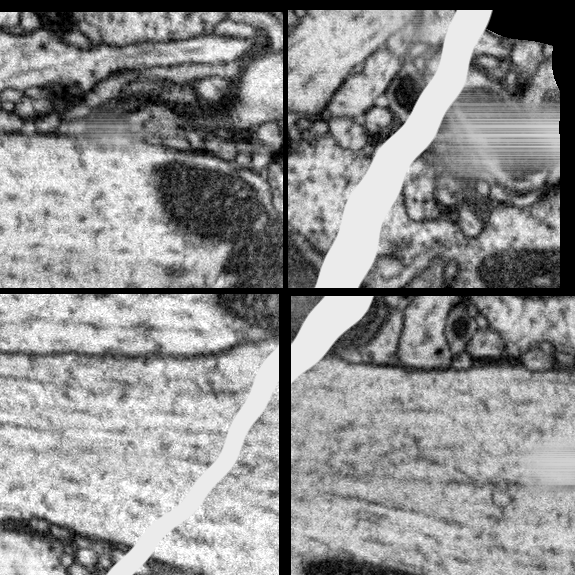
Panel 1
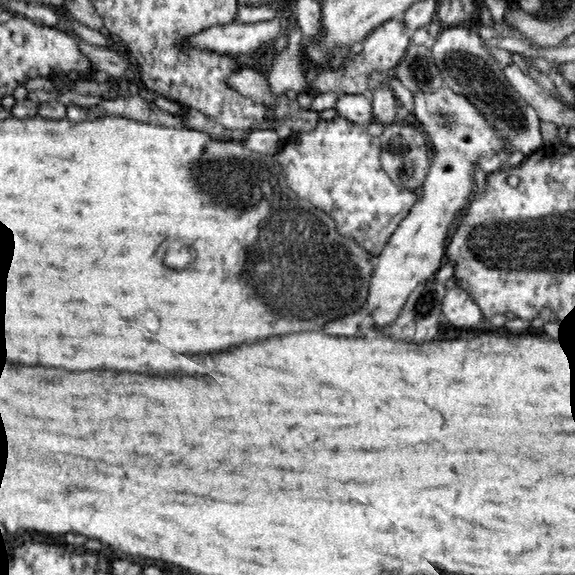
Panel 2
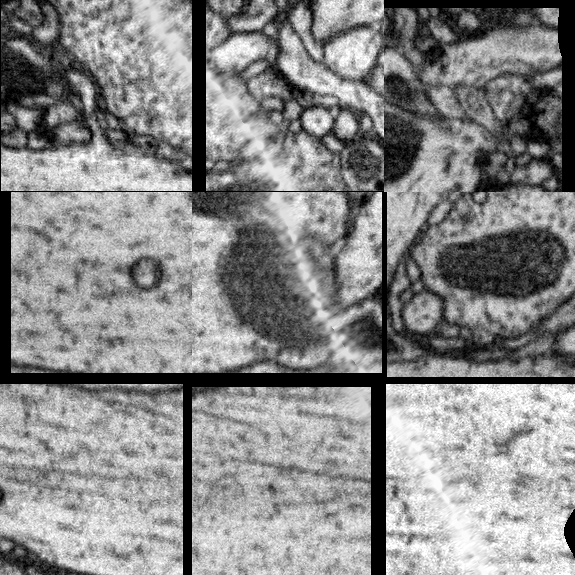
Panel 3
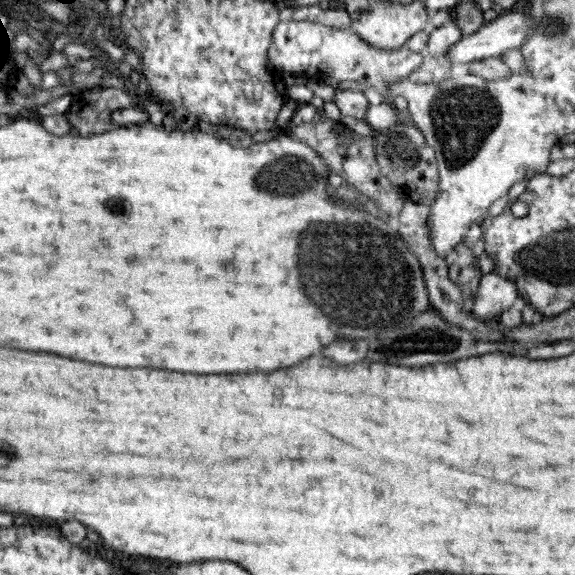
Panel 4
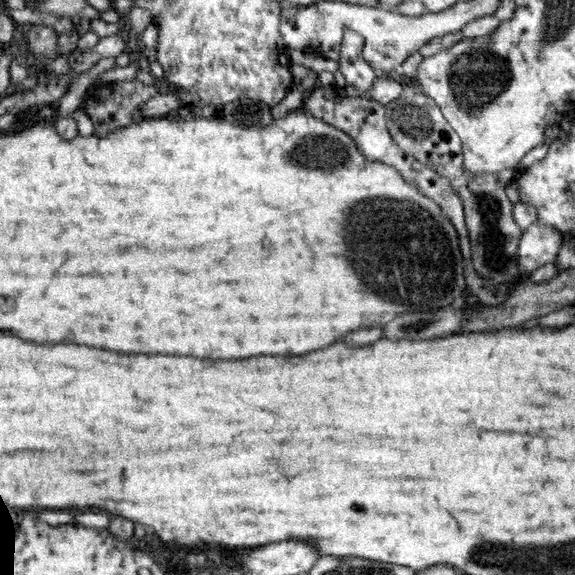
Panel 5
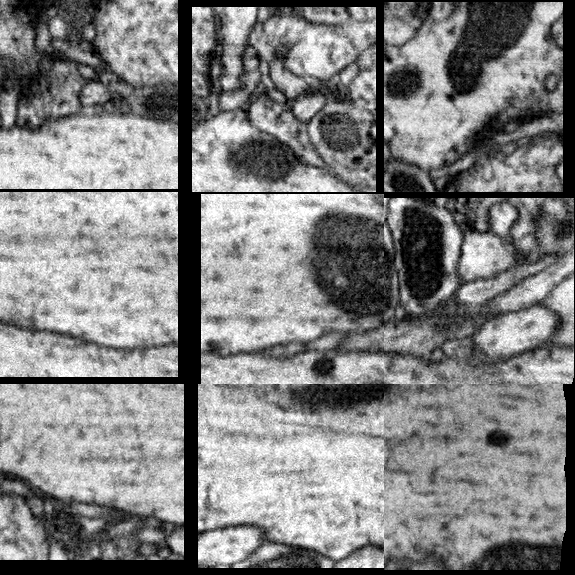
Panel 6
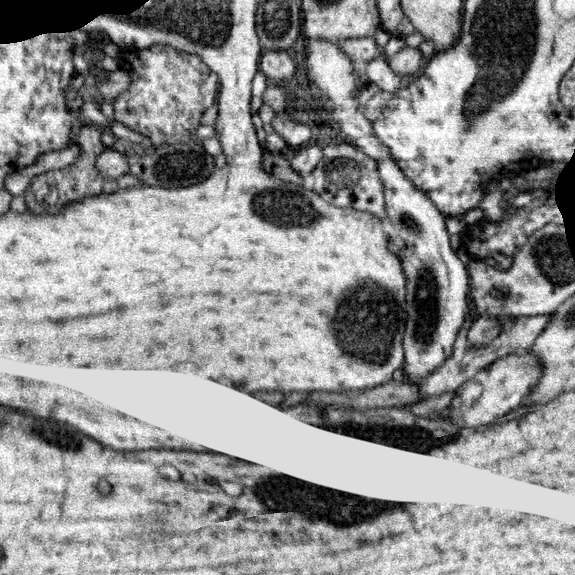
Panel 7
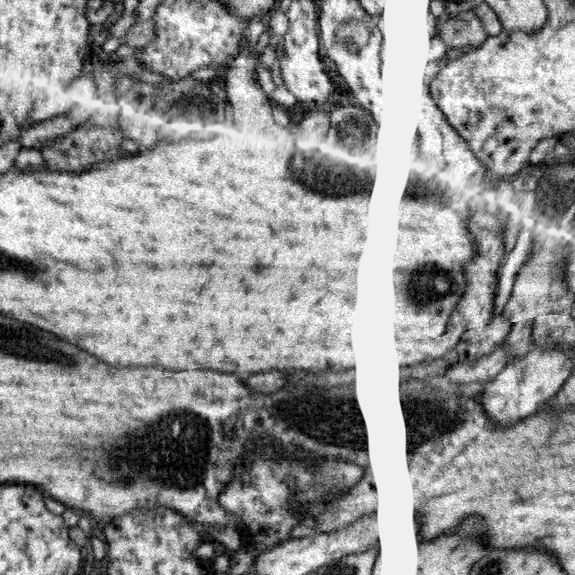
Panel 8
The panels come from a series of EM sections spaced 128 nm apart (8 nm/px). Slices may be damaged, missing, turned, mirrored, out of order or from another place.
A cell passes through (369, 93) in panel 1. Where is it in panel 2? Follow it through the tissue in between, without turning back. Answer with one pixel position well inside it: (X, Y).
(385, 47)

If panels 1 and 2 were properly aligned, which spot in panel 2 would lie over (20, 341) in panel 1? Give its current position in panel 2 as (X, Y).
(58, 357)

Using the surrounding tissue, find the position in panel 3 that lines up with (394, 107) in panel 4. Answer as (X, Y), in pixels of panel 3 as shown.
(352, 117)

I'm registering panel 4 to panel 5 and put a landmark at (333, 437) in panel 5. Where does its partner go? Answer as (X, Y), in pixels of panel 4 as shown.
(294, 458)

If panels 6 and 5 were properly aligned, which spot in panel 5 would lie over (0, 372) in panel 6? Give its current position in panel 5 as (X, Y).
(89, 390)

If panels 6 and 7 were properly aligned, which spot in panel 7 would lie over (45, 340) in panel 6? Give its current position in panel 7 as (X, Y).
(59, 441)

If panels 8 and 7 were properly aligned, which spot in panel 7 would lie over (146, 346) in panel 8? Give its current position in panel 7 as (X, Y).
(134, 425)

